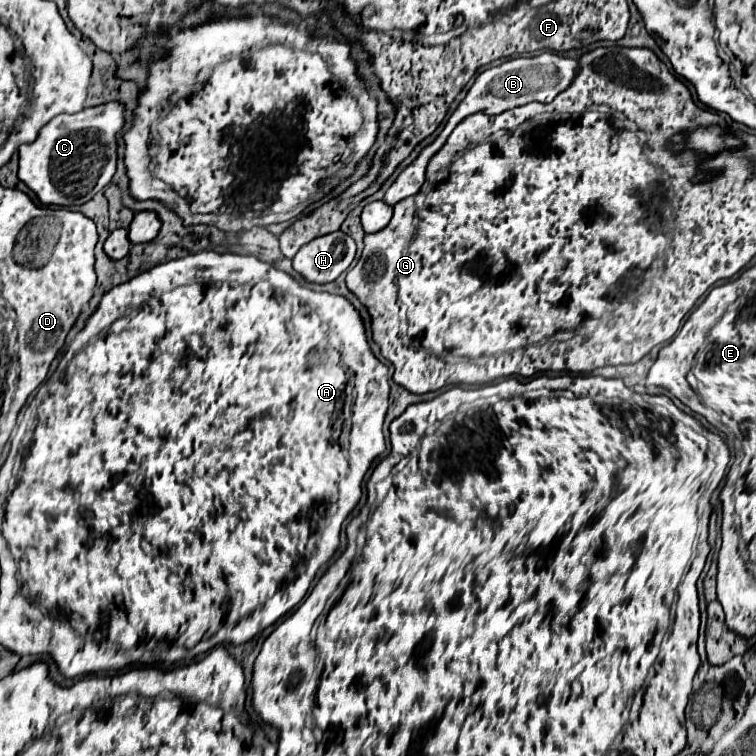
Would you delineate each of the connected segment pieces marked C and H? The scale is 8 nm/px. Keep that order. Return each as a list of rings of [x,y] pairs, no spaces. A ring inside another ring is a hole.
[[[109,101],[97,107],[87,107],[73,115],[57,115],[41,129],[37,141],[19,147],[19,179],[33,189],[45,205],[83,205],[95,193],[103,191],[117,169],[117,149],[125,131],[125,103]]]
[[[333,231],[305,243],[293,257],[293,267],[307,281],[335,281],[355,259],[355,241],[343,231]]]

